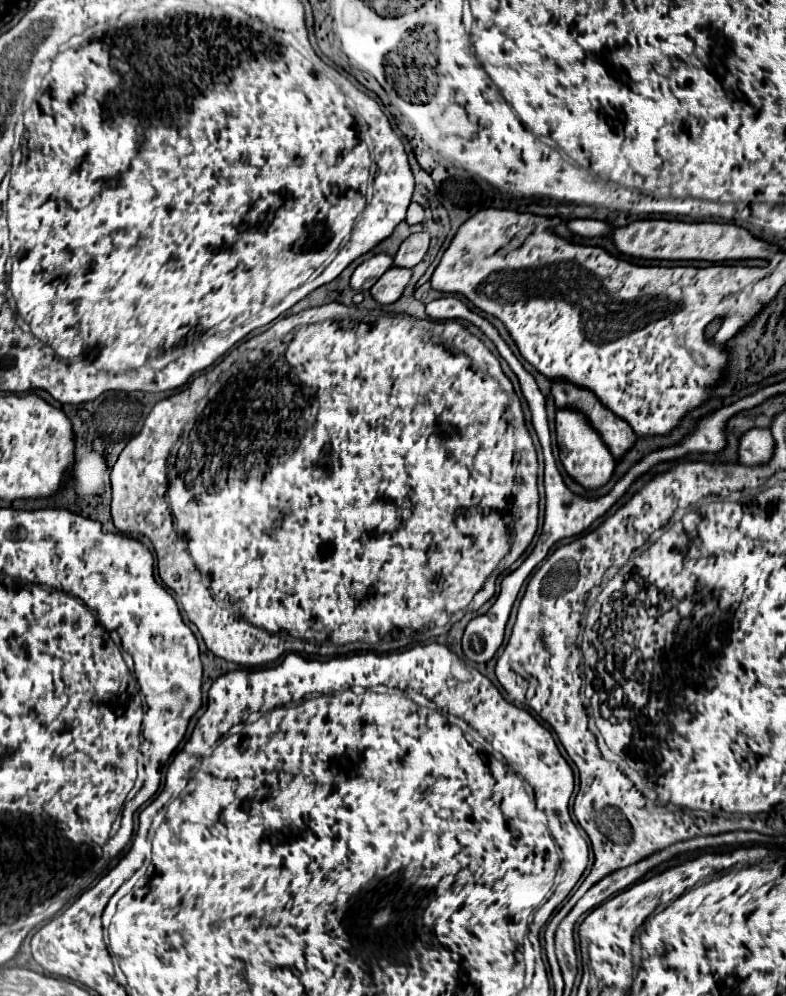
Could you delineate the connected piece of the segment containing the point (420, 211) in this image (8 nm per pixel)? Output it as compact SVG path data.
M412 202L412 204L408 206L408 214L406 214L406 222L408 222L408 224L420 224L422 220L424 220L424 208L422 208L420 204Z

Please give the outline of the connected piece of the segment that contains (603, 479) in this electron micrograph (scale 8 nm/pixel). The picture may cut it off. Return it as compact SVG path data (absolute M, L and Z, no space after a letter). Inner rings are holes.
M556 412L556 436L560 448L560 462L574 482L584 486L586 490L596 490L608 484L616 462L610 452L606 452L606 444L598 440L598 434L586 424L586 420L582 420L582 416L574 416L574 412Z

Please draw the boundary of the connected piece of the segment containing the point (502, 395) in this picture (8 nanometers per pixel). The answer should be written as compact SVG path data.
M332 302L332 304L302 310L298 314L285 317L263 333L241 343L237 347L238 360L235 360L235 349L233 350L233 353L226 354L216 367L202 372L186 388L179 391L178 394L172 394L170 398L160 400L152 408L152 412L148 414L148 418L144 422L144 428L126 444L126 448L122 450L120 458L116 460L116 464L114 464L112 472L110 472L110 478L112 478L112 518L114 518L114 526L120 532L126 532L126 530L130 530L132 524L136 524L136 530L144 532L144 536L150 538L150 542L154 544L154 550L156 550L158 568L160 568L158 574L160 574L162 582L170 590L176 592L176 596L180 598L180 602L182 602L182 606L184 606L184 610L188 614L188 620L192 624L196 624L198 632L202 634L202 638L204 638L204 642L206 642L206 646L208 646L208 650L212 654L216 654L216 656L220 656L224 660L242 664L242 666L260 666L260 664L268 664L268 662L278 660L286 652L298 652L298 654L308 654L308 652L320 652L320 654L340 654L342 652L344 654L346 652L348 654L348 652L354 652L354 650L364 652L364 650L368 650L368 646L372 646L372 650L378 652L378 654L398 652L400 646L406 648L406 646L422 642L426 632L432 632L428 636L430 640L436 638L442 632L448 632L448 628L456 620L460 620L462 612L474 612L474 610L478 610L484 603L490 600L495 594L495 581L500 572L510 568L510 564L514 564L524 554L524 550L530 546L530 542L532 542L532 538L536 534L536 528L538 528L538 460L536 460L536 450L534 450L530 432L528 432L528 428L524 424L520 400L518 400L518 396L514 392L512 382L502 372L500 362L496 356L476 336L472 336L464 326L460 326L454 320L447 322L416 320L416 318L412 318L412 316L406 313L384 313L382 310L378 310L378 308L376 310L360 310L360 308L356 308L354 310L354 308L348 308L344 304Z

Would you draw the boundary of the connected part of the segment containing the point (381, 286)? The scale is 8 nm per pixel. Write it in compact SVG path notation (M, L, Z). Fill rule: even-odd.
M390 268L390 272L386 272L386 276L380 276L380 280L370 290L372 298L380 304L394 304L402 296L406 284L410 282L410 276L412 270L408 268Z

